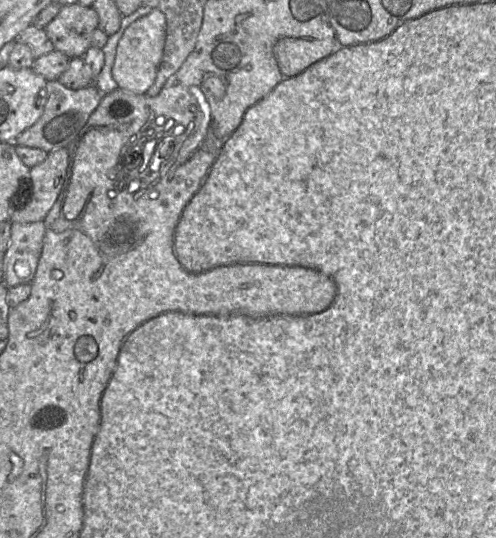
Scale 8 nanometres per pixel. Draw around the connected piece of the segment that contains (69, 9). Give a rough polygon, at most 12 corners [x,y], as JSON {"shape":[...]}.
{"shape":[[62,5],[44,29],[54,50],[85,55],[99,15]]}

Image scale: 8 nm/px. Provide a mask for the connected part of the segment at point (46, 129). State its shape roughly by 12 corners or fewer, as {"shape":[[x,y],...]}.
{"shape":[[47,81],[47,101],[15,145],[68,147],[103,94]]}

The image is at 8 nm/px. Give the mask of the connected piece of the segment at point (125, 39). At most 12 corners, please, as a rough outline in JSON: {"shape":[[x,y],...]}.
{"shape":[[160,8],[129,25],[112,75],[118,88],[146,94],[166,40]]}

